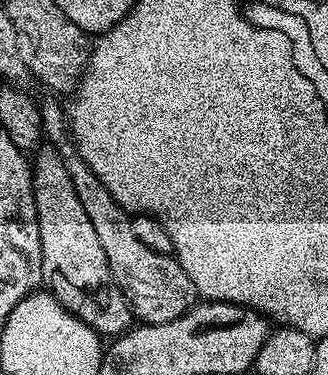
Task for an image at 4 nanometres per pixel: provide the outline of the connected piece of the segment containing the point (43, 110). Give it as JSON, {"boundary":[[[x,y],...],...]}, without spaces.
{"boundary":[[[44,103],[40,105],[40,114],[44,124],[45,138],[53,146],[58,147],[60,154],[67,159],[68,170],[74,179],[74,191],[78,191],[78,199],[81,200],[82,207],[86,207],[86,215],[90,215],[90,224],[94,227],[94,232],[98,234],[98,243],[102,243],[106,263],[110,263],[112,280],[116,282],[116,286],[128,300],[133,318],[145,325],[157,325],[170,323],[170,319],[181,317],[198,301],[194,283],[190,283],[190,275],[182,271],[175,256],[150,251],[150,247],[143,245],[134,235],[132,217],[128,210],[117,203],[114,195],[106,191],[98,175],[94,175],[94,171],[90,171],[90,167],[86,167],[86,163],[77,155],[75,145],[69,140],[70,130],[65,110],[61,106],[59,109],[56,105]]]}

